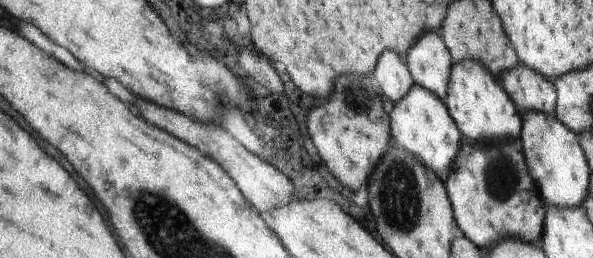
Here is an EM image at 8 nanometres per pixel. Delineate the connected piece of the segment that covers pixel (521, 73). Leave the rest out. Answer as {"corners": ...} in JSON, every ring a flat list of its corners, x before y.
{"corners":[[517,64,513,70,503,72,499,80,505,80,509,98,517,104,521,114,541,112,547,116,555,114,555,84,545,80,541,74]]}

